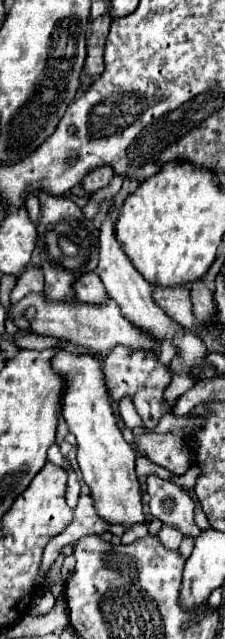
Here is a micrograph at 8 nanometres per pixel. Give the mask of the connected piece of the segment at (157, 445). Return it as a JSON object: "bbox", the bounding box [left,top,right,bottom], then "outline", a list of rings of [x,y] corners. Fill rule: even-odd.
{"bbox":[134,432,188,476],"outline":[[[146,432],[144,436],[136,436],[134,442],[140,450],[146,452],[148,460],[174,472],[176,476],[180,476],[188,470],[188,454],[186,454],[184,438],[180,438],[176,434]]]}

